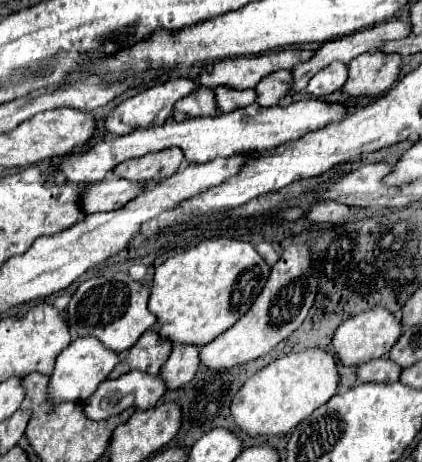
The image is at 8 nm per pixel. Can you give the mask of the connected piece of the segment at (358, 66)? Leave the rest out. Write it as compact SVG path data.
M380 50L356 56L348 64L350 76L344 90L354 98L380 96L400 78L400 64L400 54L384 54Z

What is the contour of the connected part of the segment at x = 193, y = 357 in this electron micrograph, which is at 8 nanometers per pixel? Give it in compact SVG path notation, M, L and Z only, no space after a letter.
M174 346L170 358L160 370L160 378L168 390L178 390L194 378L198 366L198 346Z

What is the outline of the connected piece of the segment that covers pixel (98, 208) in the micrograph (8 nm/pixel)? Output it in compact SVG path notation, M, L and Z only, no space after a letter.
M110 176L104 182L98 182L88 190L88 198L84 198L84 210L92 212L108 212L126 206L136 194L144 192L144 182L134 182L118 176Z

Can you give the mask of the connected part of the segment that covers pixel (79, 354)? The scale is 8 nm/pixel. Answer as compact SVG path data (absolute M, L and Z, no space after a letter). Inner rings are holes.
M76 338L74 342L70 342L70 346L66 350L62 350L62 354L56 360L54 372L50 374L50 382L48 382L48 402L50 406L58 406L62 402L84 402L102 380L106 380L108 372L112 372L112 368L120 362L118 354L104 348L100 340L96 338Z

